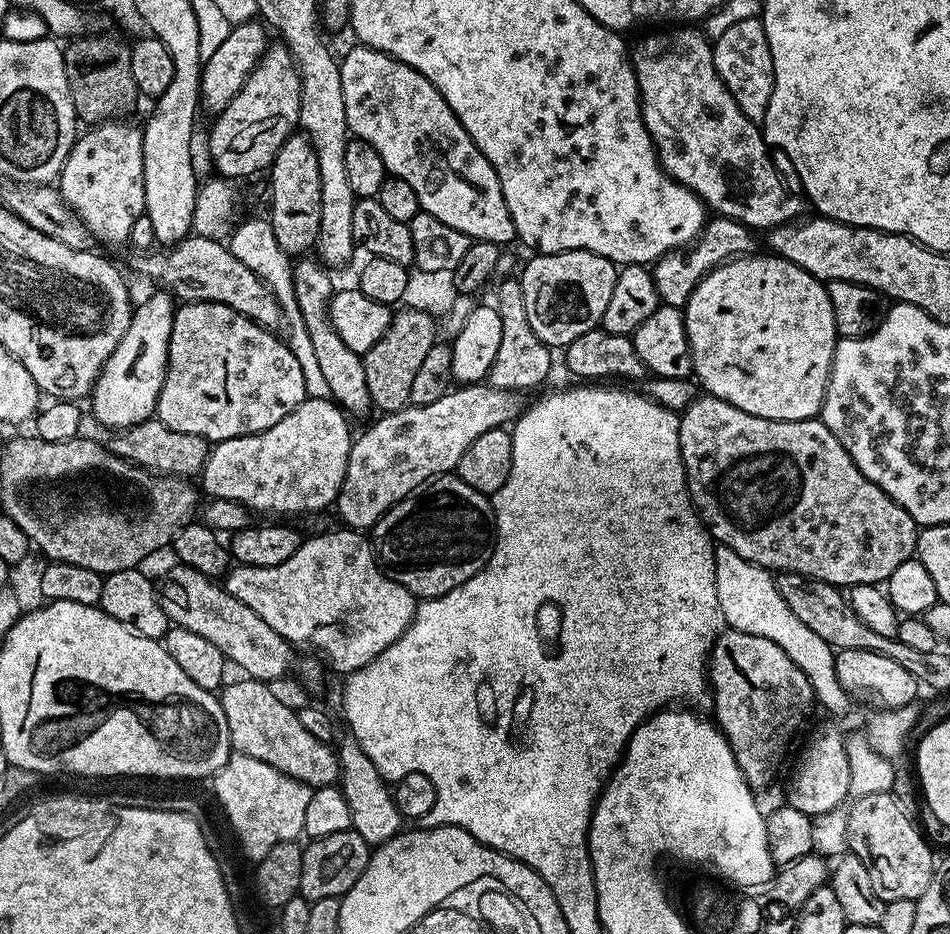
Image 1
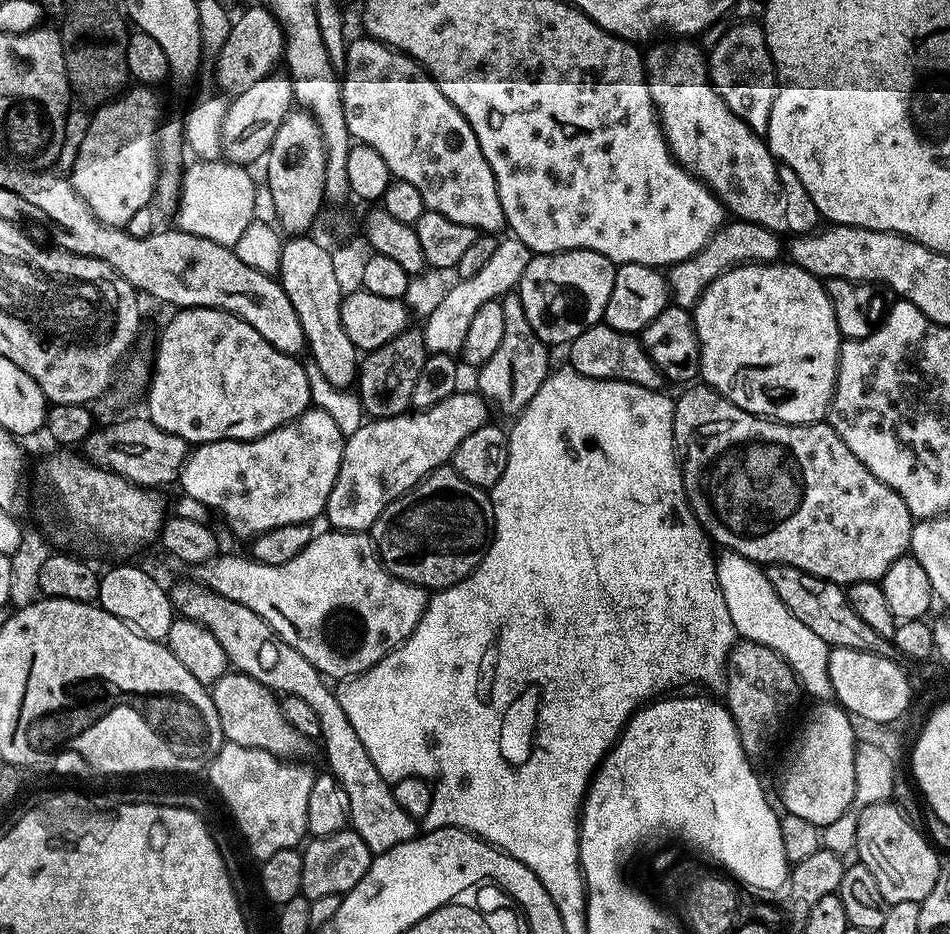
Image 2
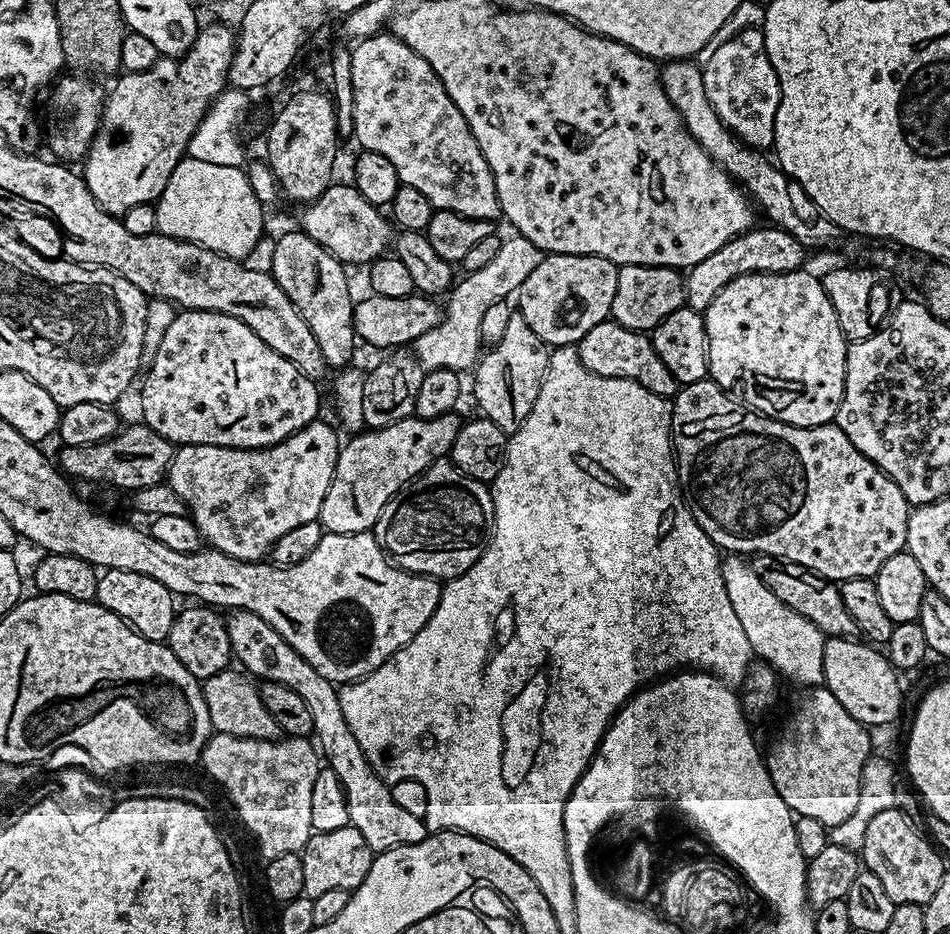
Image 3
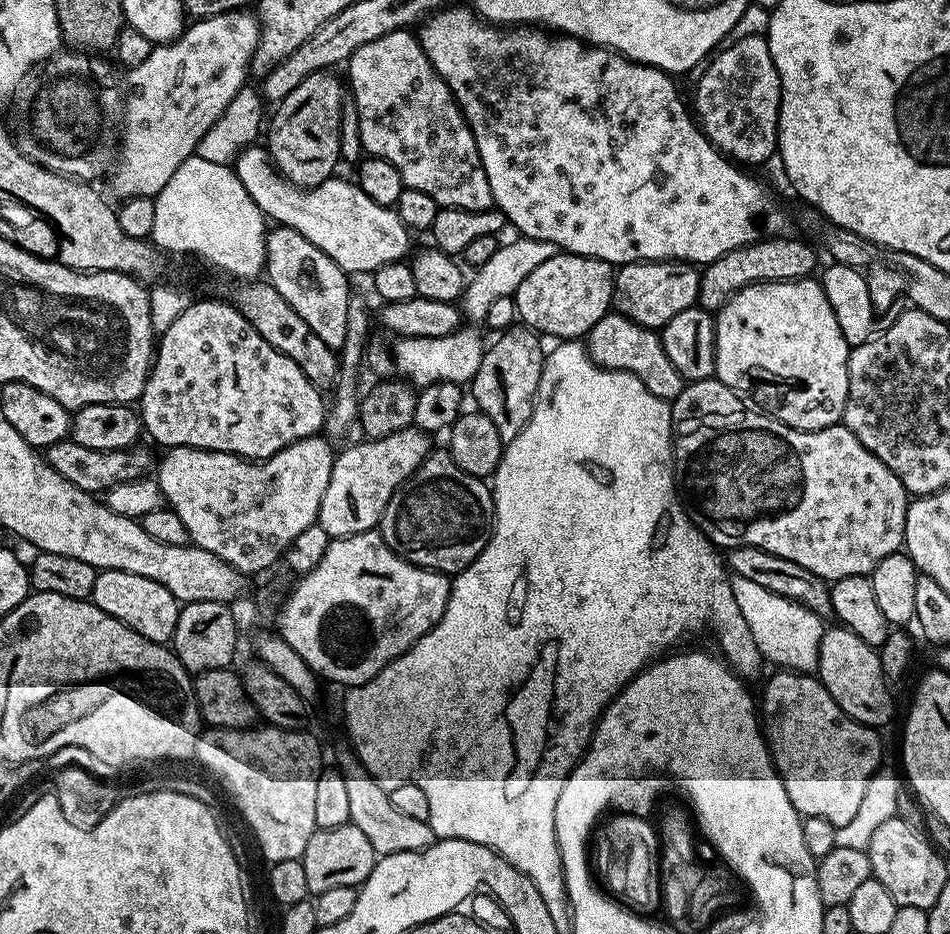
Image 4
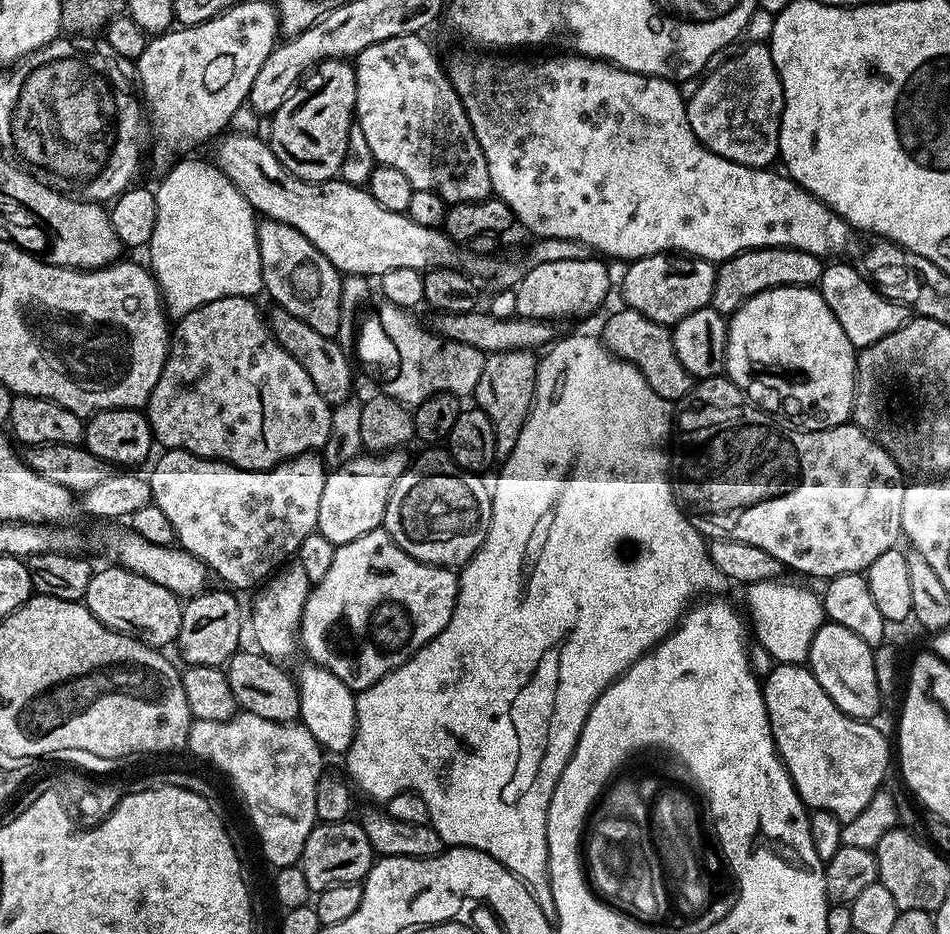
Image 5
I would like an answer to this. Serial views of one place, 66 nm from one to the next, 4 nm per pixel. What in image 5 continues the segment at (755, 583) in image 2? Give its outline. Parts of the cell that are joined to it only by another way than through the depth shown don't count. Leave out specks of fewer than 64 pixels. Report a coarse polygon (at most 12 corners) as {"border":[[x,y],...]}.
{"border":[[788,578],[743,592],[755,643],[804,664],[823,599]]}

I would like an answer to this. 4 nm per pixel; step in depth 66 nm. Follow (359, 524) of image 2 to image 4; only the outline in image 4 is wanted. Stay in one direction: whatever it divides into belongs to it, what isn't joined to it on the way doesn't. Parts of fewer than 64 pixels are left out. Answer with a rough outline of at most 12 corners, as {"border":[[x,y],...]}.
{"border":[[415,426],[337,455],[318,523],[371,532],[430,451]]}

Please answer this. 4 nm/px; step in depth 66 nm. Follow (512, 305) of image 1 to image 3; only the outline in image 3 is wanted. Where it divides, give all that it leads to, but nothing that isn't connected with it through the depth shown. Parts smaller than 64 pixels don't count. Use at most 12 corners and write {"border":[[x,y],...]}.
{"border":[[513,314],[472,392],[506,434],[534,410],[549,345]]}

